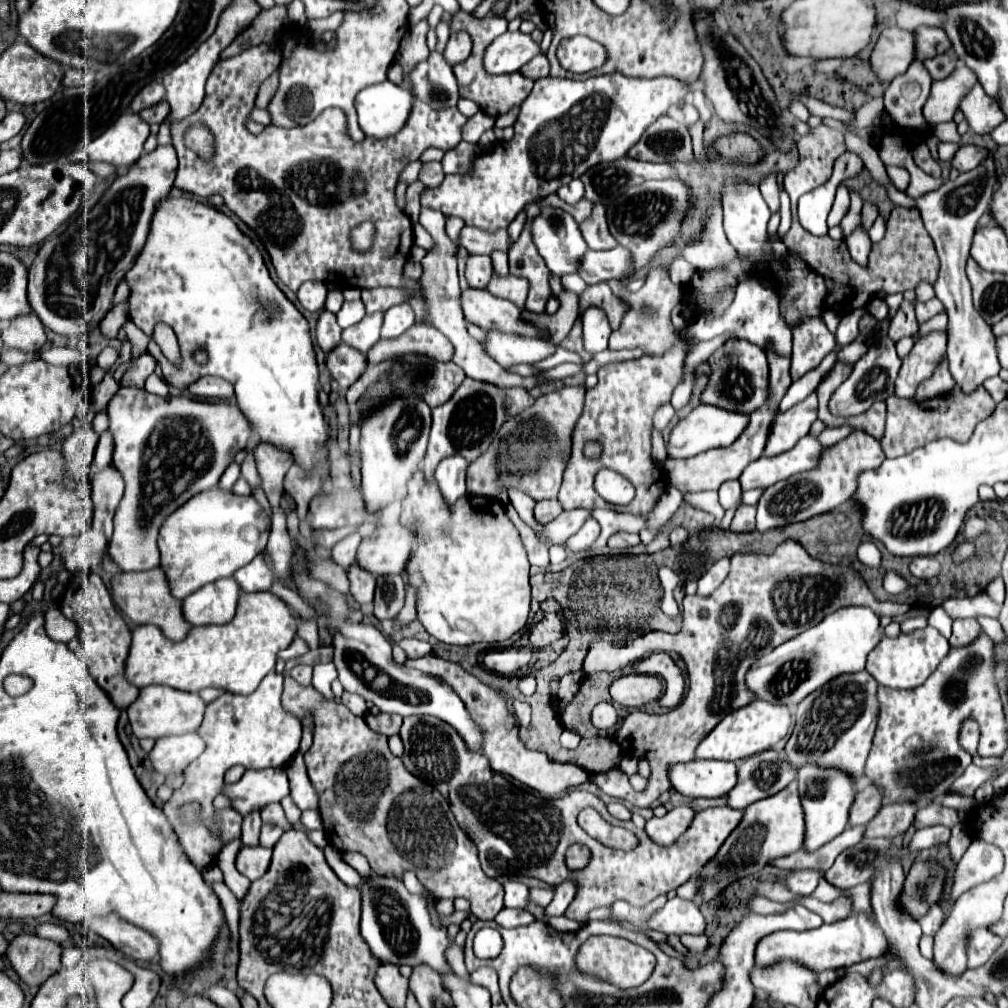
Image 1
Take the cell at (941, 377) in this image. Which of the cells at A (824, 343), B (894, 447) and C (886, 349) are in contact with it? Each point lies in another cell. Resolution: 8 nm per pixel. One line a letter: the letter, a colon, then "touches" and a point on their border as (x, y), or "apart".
A: apart
B: touches (936, 396)
C: apart

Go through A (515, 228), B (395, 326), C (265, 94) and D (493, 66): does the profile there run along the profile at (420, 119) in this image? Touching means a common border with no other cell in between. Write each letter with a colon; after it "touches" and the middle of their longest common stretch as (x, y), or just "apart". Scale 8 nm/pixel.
A: apart
B: touches (412, 310)
C: touches (266, 78)
D: apart

